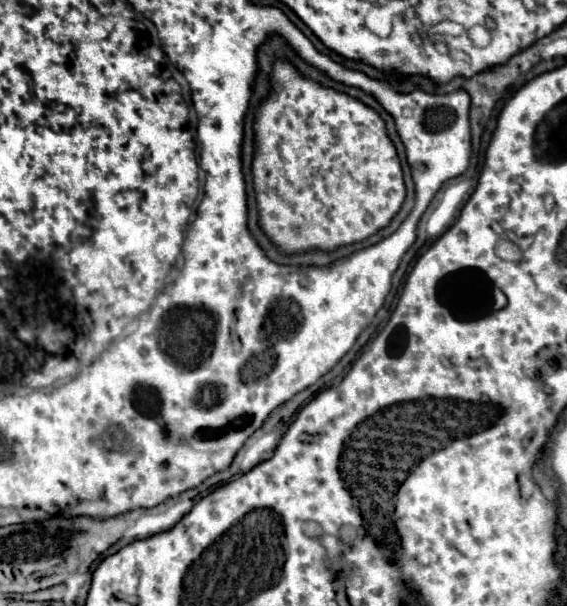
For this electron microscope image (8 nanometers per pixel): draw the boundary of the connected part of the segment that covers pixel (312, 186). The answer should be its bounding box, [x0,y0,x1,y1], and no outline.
[251,59,405,255]

